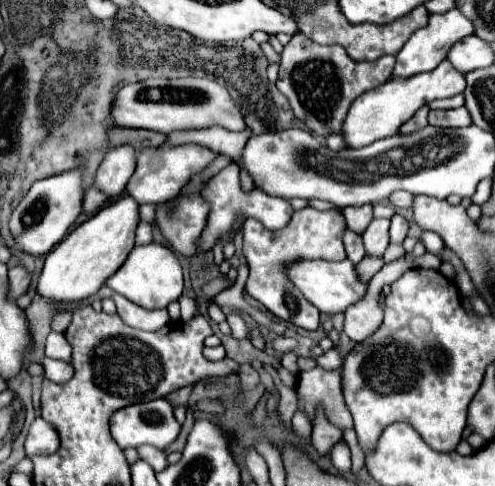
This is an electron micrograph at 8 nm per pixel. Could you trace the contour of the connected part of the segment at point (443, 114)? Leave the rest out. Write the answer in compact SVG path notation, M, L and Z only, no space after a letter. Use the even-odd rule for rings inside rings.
M464 106L454 110L430 110L428 120L430 120L430 126L436 126L436 128L464 128L472 124L472 118Z

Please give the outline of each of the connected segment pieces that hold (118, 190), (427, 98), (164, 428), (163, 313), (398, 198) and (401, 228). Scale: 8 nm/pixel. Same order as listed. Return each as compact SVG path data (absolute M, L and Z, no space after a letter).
M128 144L116 146L108 150L104 162L100 164L96 174L96 186L104 190L110 198L120 196L124 192L124 186L128 184L128 178L132 178L134 170L136 170L134 148Z
M442 62L430 72L422 72L410 78L392 78L382 86L376 86L356 98L350 106L350 112L344 122L344 140L348 148L364 148L380 138L388 138L398 132L398 128L410 120L424 104L430 104L438 98L450 98L462 94L466 88L464 74L458 72L450 62Z
M158 398L152 402L132 404L132 406L116 410L110 418L110 432L120 448L136 448L140 444L168 448L176 440L176 436L180 434L180 424L174 418L172 404L166 398Z
M112 294L112 300L116 302L118 314L120 318L138 330L158 330L162 326L166 326L170 322L168 318L168 310L166 308L158 308L158 310L146 310L134 302L130 302L128 298L124 298L122 294Z
M396 192L396 194L392 194L392 198L388 198L390 200L390 204L392 206L398 206L398 208L410 208L412 206L412 194L408 194L408 192Z
M392 216L390 224L390 244L402 244L408 234L408 222L402 216Z

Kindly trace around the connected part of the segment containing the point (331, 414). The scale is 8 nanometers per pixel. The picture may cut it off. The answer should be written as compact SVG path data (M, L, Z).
M316 366L310 372L298 376L298 410L308 412L314 418L316 406L324 406L328 420L340 430L352 428L352 416L344 404L342 396L342 376L340 370L326 372Z

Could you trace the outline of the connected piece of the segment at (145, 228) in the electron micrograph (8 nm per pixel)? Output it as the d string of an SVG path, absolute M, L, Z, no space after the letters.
M142 222L136 230L136 244L150 244L152 242L152 224L150 222Z

